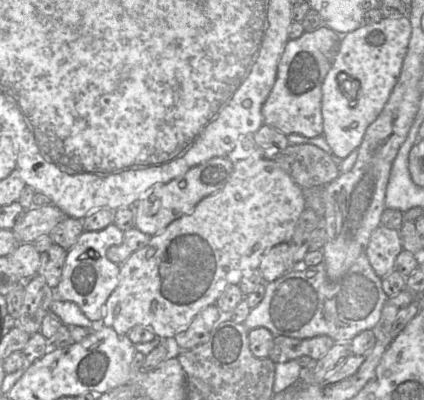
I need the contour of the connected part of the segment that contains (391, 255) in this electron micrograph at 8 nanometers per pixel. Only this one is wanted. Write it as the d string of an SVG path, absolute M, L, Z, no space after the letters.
M380 225L371 234L365 254L375 273L383 278L394 270L395 259L402 250L399 230Z

